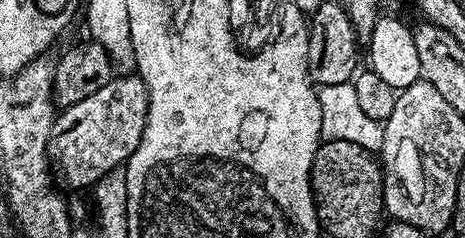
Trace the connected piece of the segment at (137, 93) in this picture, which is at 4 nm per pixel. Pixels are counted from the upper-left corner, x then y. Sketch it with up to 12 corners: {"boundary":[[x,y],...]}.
{"boundary":[[135,72],[63,107],[48,156],[92,188],[142,140],[148,89]]}

